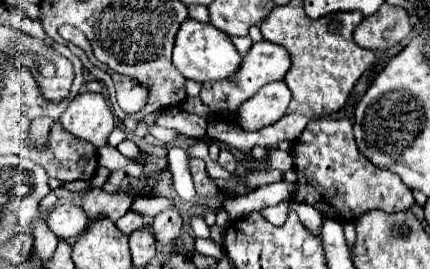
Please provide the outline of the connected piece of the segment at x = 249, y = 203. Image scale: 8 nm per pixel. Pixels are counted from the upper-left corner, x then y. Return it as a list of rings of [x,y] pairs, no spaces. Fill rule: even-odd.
[[[279,181],[279,183],[263,185],[263,187],[257,187],[253,191],[245,193],[245,195],[239,195],[237,201],[233,199],[227,213],[229,213],[231,219],[243,219],[251,211],[259,211],[263,207],[277,205],[285,199],[291,199],[291,195],[293,195],[293,183]]]

